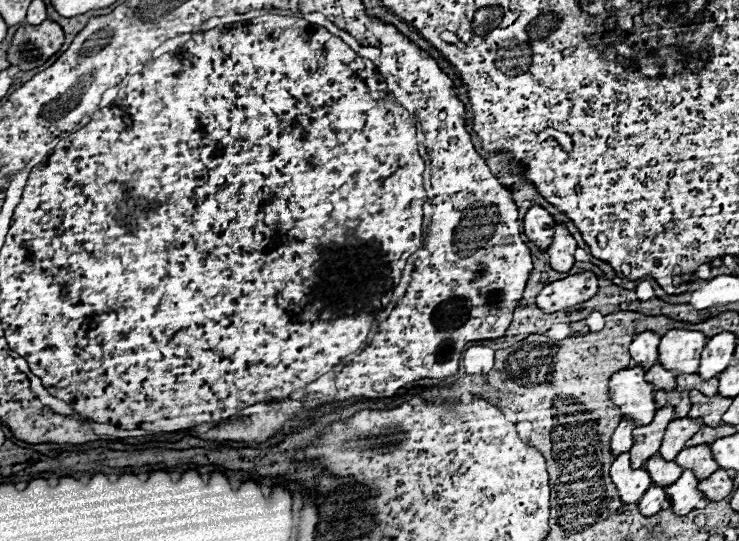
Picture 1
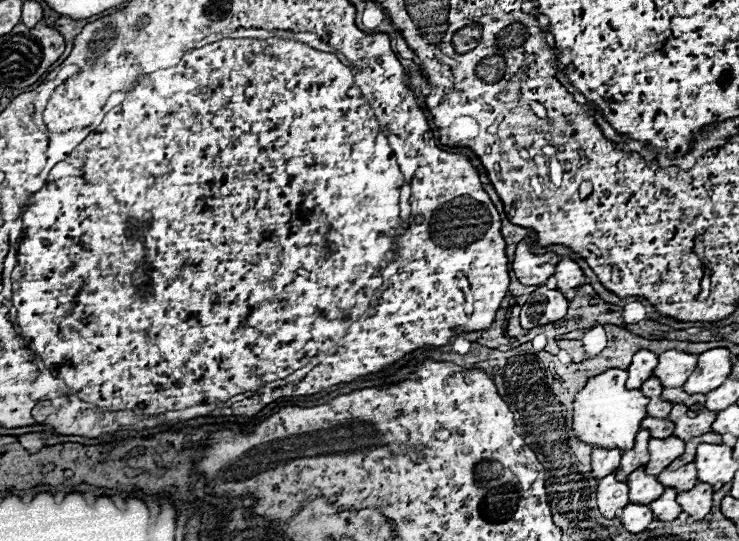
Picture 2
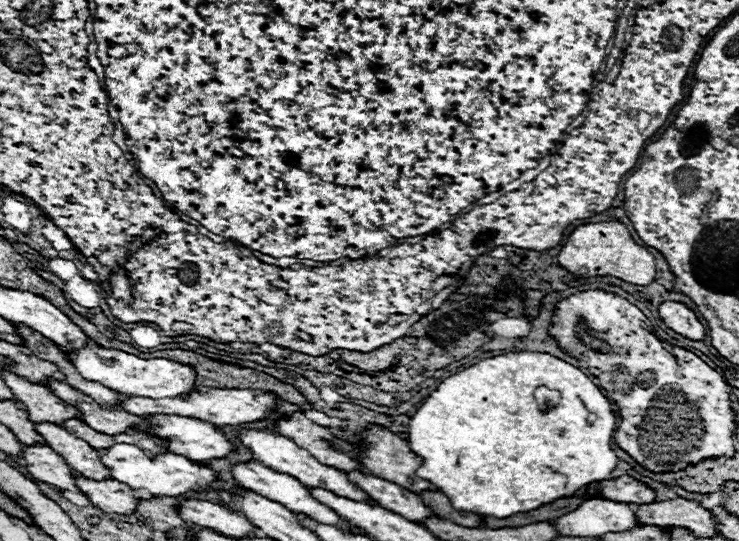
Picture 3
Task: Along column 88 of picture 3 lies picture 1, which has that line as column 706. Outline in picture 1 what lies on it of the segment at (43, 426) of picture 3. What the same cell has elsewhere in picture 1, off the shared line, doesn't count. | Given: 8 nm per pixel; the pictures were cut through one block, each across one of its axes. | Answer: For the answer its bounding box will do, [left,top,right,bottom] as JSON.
[676,444,718,480]

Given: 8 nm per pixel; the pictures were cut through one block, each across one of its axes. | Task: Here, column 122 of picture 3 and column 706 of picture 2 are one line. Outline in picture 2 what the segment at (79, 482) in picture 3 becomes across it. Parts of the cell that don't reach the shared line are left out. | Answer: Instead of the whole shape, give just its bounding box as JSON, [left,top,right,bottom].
[676,484,712,520]

